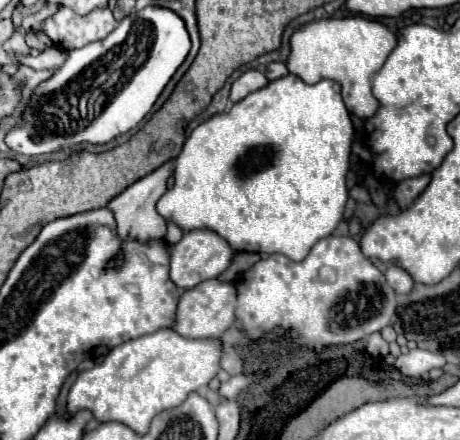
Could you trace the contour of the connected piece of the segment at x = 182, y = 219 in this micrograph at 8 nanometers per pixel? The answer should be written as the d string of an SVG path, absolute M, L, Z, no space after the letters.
M288 74L284 78L272 80L268 86L248 94L244 100L236 102L230 112L216 114L188 136L180 156L176 158L176 168L174 168L174 186L160 198L158 202L158 212L166 218L176 222L184 230L196 230L196 228L210 228L216 234L220 234L234 250L238 252L258 252L258 254L284 254L296 262L300 258L306 258L308 250L320 240L330 236L336 226L342 220L344 206L348 200L348 188L346 188L346 172L348 172L348 160L350 160L350 142L354 136L354 126L348 114L348 108L342 100L342 88L334 80L320 80L314 86L304 84L298 76Z

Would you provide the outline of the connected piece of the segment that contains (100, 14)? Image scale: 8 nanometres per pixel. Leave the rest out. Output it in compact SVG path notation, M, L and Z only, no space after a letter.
M60 8L52 18L44 24L44 34L52 38L52 42L64 50L82 48L90 42L104 40L116 26L116 20L110 8L94 10L92 14L78 16L68 8Z

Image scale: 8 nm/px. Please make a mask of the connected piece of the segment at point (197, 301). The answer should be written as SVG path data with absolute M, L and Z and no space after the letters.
M204 280L198 286L186 290L180 296L178 316L174 330L186 338L218 338L234 324L234 308L236 308L236 284L222 280Z

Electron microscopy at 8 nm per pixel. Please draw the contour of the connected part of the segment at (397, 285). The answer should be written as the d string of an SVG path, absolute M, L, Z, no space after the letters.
M392 264L388 268L386 278L388 278L388 284L396 290L396 294L408 294L408 290L412 290L412 286L414 286L412 276L398 264Z

